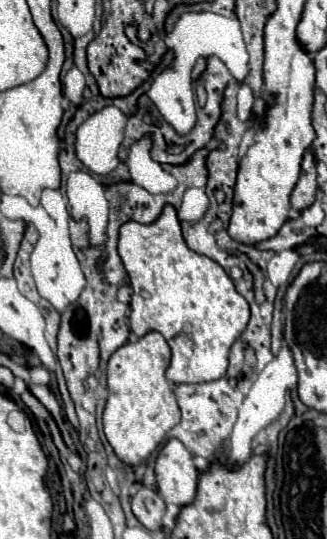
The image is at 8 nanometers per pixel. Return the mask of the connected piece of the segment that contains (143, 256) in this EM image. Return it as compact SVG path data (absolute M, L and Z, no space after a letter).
M165 205L159 219L149 225L125 223L119 229L119 257L133 289L129 305L131 331L137 337L147 331L159 331L165 337L171 347L167 379L171 383L221 379L227 371L229 349L249 323L249 305L215 261L187 247L177 209Z

